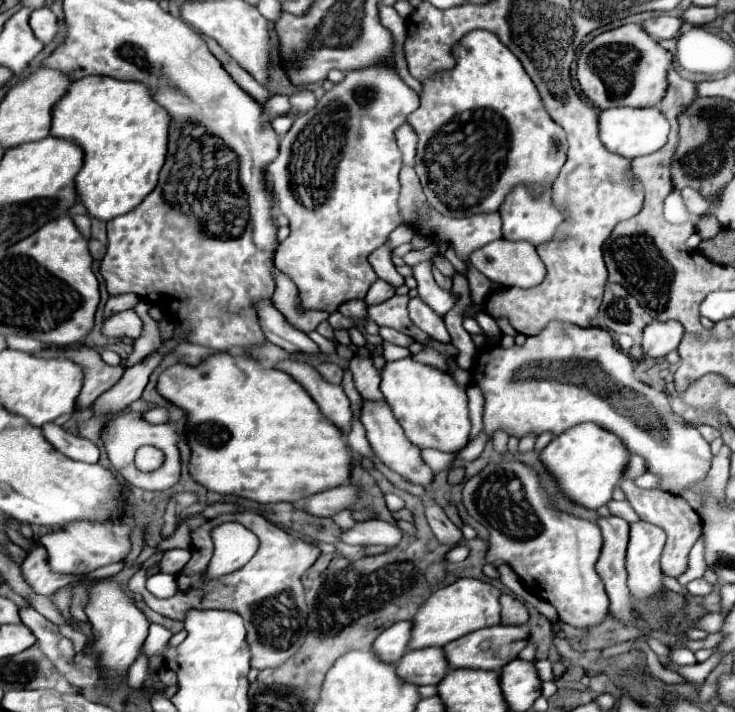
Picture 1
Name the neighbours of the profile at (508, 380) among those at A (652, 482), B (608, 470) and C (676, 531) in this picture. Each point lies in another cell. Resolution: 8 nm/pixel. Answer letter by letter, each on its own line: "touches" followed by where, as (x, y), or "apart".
A: touches (657, 477)
B: touches (601, 427)
C: touches (670, 493)

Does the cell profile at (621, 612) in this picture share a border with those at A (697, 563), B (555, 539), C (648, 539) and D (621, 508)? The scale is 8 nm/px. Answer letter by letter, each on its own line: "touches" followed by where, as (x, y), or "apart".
A: apart
B: touches (597, 571)
C: touches (624, 561)
D: touches (620, 517)

